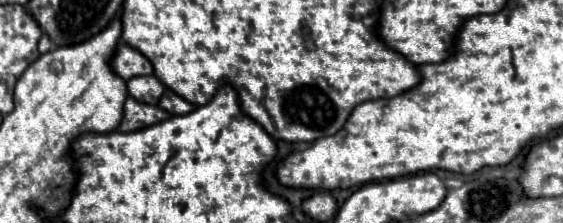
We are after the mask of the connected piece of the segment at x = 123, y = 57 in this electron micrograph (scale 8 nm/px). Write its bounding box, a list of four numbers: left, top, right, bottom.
[110,44,152,80]

